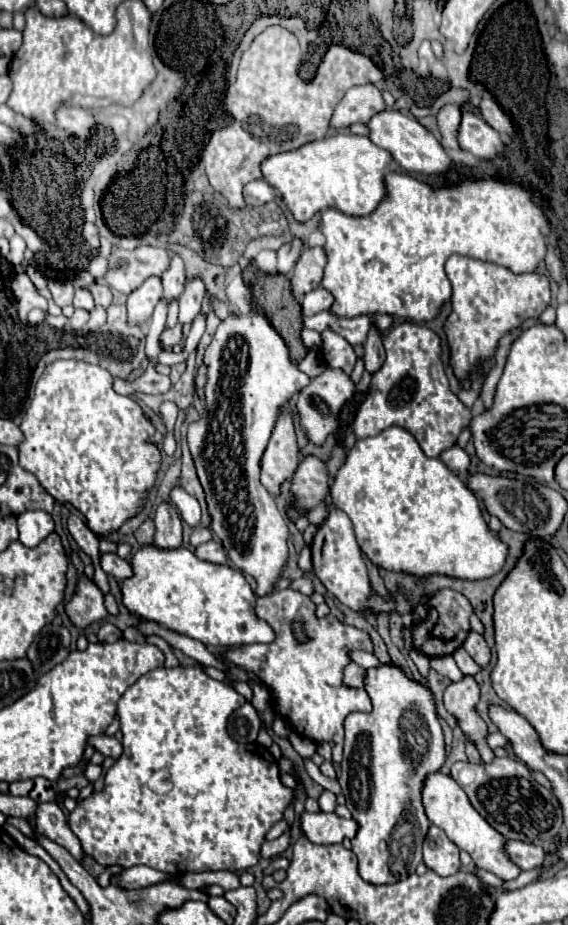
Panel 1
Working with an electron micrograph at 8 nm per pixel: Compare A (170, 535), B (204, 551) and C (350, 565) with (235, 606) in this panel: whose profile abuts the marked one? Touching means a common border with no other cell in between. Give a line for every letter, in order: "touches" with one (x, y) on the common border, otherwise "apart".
A: touches (166, 548)
B: touches (207, 561)
C: apart

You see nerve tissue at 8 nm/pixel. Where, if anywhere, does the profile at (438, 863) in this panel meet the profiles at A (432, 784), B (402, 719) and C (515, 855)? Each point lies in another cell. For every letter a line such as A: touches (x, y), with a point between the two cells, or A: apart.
A: touches (446, 835)
B: touches (423, 842)
C: apart

